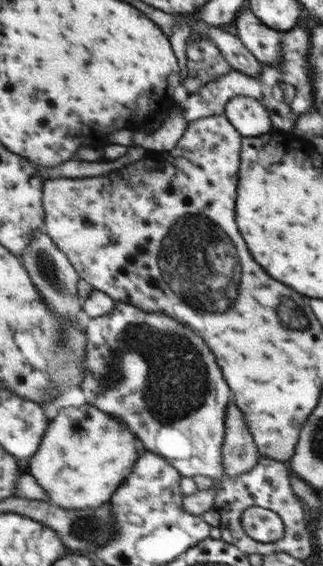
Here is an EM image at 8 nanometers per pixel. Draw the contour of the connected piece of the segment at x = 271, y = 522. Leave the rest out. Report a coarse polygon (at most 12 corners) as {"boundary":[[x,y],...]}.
{"boundary":[[249,507],[240,518],[253,540],[272,543],[286,532],[276,511]]}

